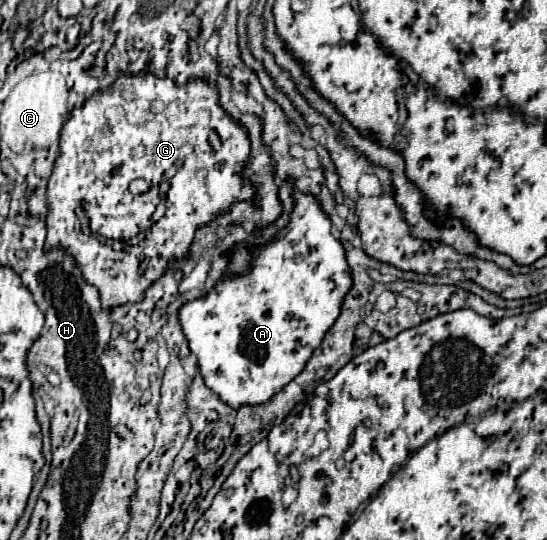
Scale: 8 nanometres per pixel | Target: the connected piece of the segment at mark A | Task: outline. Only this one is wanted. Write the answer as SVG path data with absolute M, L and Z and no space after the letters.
M294 189L292 197L294 209L290 213L288 233L276 235L266 245L250 247L252 261L248 273L218 279L204 297L184 303L178 311L182 333L198 359L204 383L234 409L244 403L256 405L268 401L304 369L312 351L322 343L322 337L338 319L342 299L352 287L344 247L340 239L332 235L332 223L322 211L318 197L298 189Z

